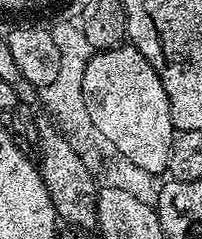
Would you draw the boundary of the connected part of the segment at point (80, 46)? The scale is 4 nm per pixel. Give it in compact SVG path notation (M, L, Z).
M64 17L51 26L52 36L57 42L58 53L62 56L58 77L49 86L39 88L38 99L43 107L59 123L59 129L70 141L74 153L82 158L82 165L86 166L94 177L98 189L121 189L133 194L138 201L155 206L165 185L165 178L158 174L148 173L133 162L122 161L120 154L112 142L94 128L90 113L86 110L86 101L82 95L82 80L85 69L91 59L94 49L90 46L85 35L85 25L78 19Z

